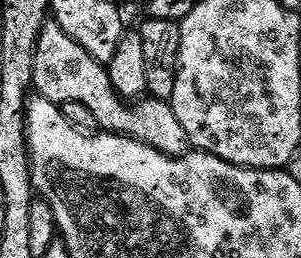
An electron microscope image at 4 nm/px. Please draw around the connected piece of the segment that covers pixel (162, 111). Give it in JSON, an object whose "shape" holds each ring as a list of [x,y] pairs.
{"shape":[[[52,20],[45,23],[39,36],[33,90],[40,97],[56,102],[60,107],[69,102],[85,105],[91,111],[91,116],[95,116],[102,131],[134,138],[170,158],[180,158],[181,155],[190,153],[187,132],[183,132],[183,124],[179,124],[179,116],[175,116],[169,102],[161,102],[149,96],[133,105],[121,98],[111,84],[106,63],[95,60],[87,52],[87,48],[71,40],[71,36],[67,36],[67,32],[63,32],[63,28],[59,28],[59,24]]]}

